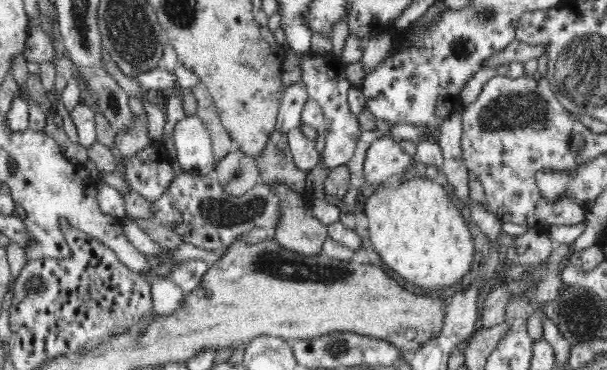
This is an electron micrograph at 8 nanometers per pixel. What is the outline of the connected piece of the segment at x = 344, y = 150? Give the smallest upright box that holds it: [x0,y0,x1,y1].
[300,55,362,169]

